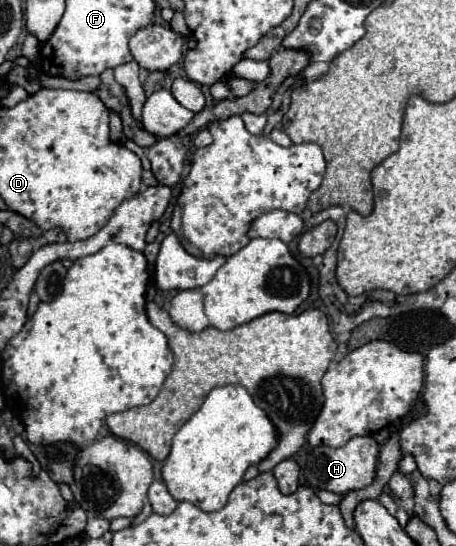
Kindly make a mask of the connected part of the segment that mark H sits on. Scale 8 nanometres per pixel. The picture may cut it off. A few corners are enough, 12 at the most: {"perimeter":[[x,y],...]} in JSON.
{"perimeter":[[379,444],[314,447],[302,485],[344,495],[372,483]]}

